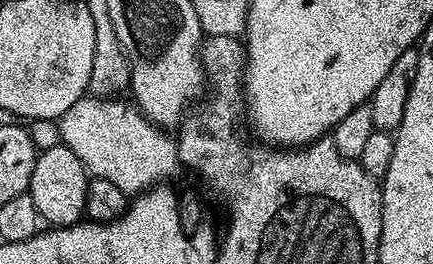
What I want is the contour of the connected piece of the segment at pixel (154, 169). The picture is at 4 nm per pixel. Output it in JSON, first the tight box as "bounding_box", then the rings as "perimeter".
{"bounding_box":[57,96,179,196],"perimeter":[[[86,96],[71,104],[57,122],[61,133],[60,145],[71,148],[94,178],[111,180],[130,196],[145,193],[164,183],[165,178],[179,170],[177,144],[162,127],[149,121],[132,101],[120,97],[95,98]]]}

